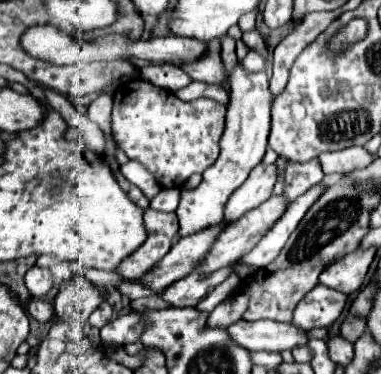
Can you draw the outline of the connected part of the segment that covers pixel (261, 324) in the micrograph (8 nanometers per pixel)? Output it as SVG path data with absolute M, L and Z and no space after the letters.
M236 321L228 325L228 335L232 343L248 349L248 351L284 351L294 349L298 345L306 345L304 331L294 327L292 323L276 323L276 321Z

